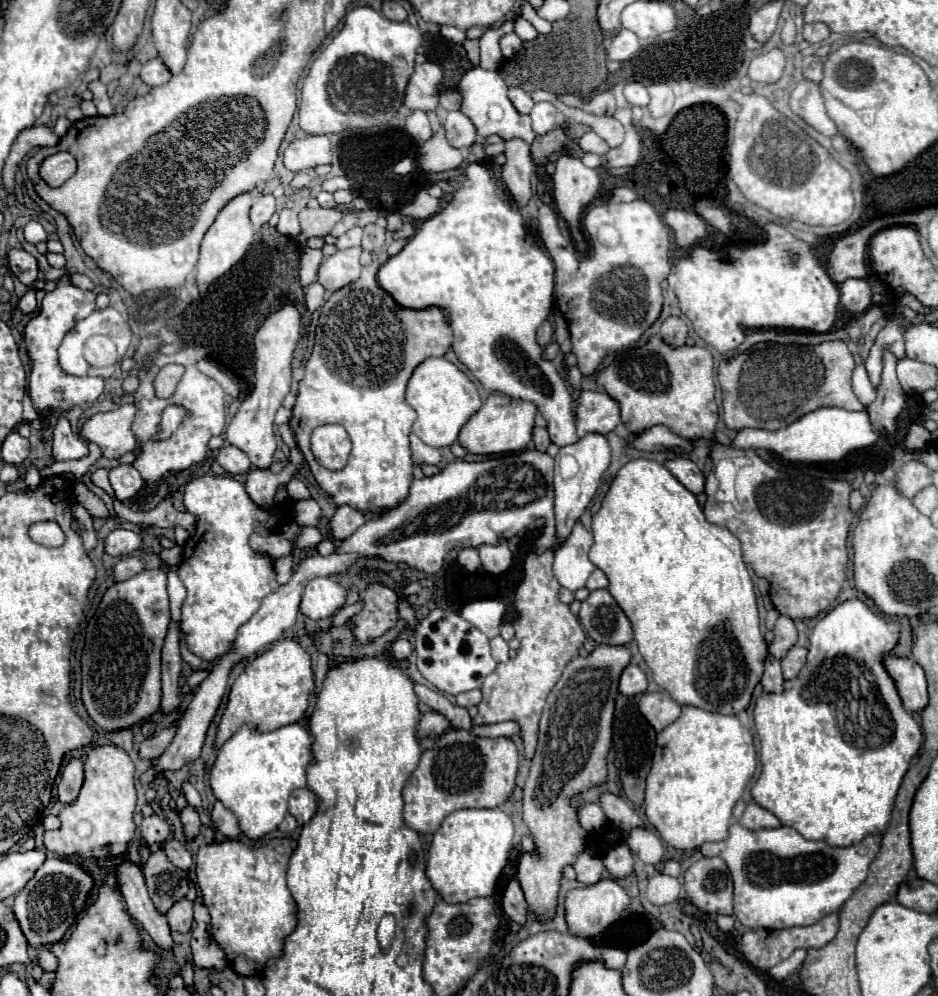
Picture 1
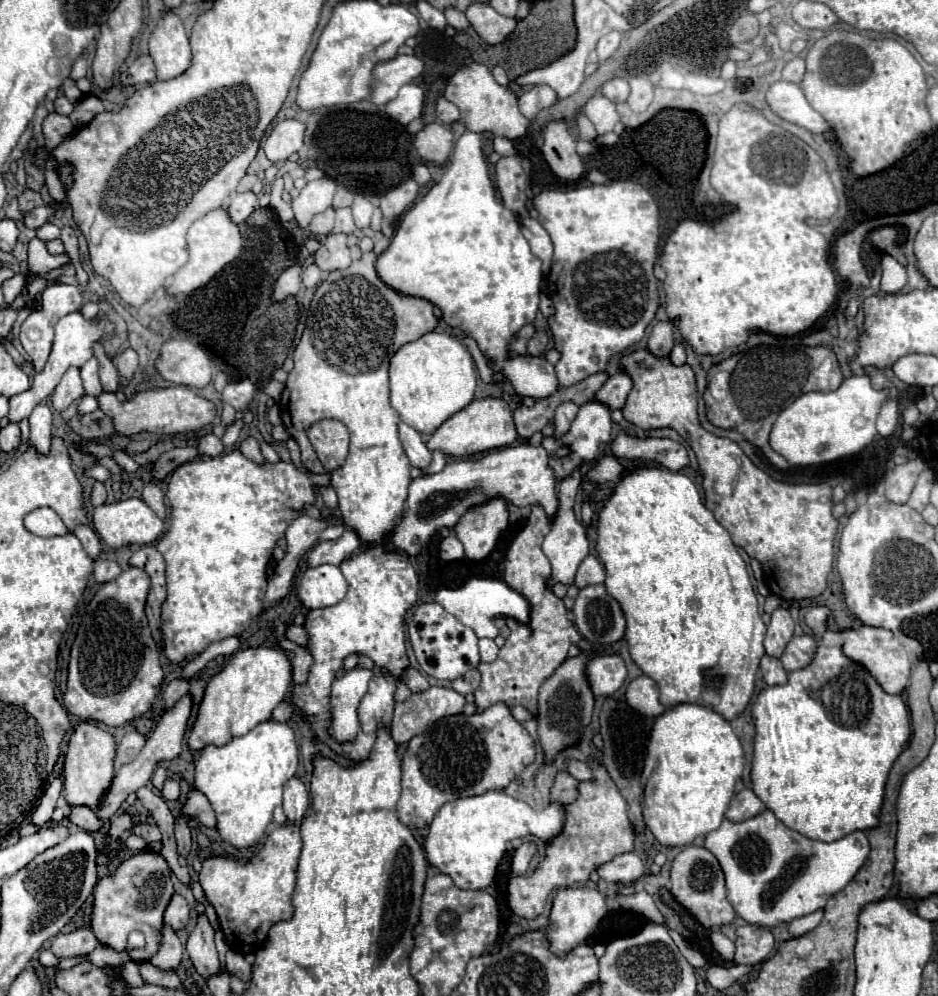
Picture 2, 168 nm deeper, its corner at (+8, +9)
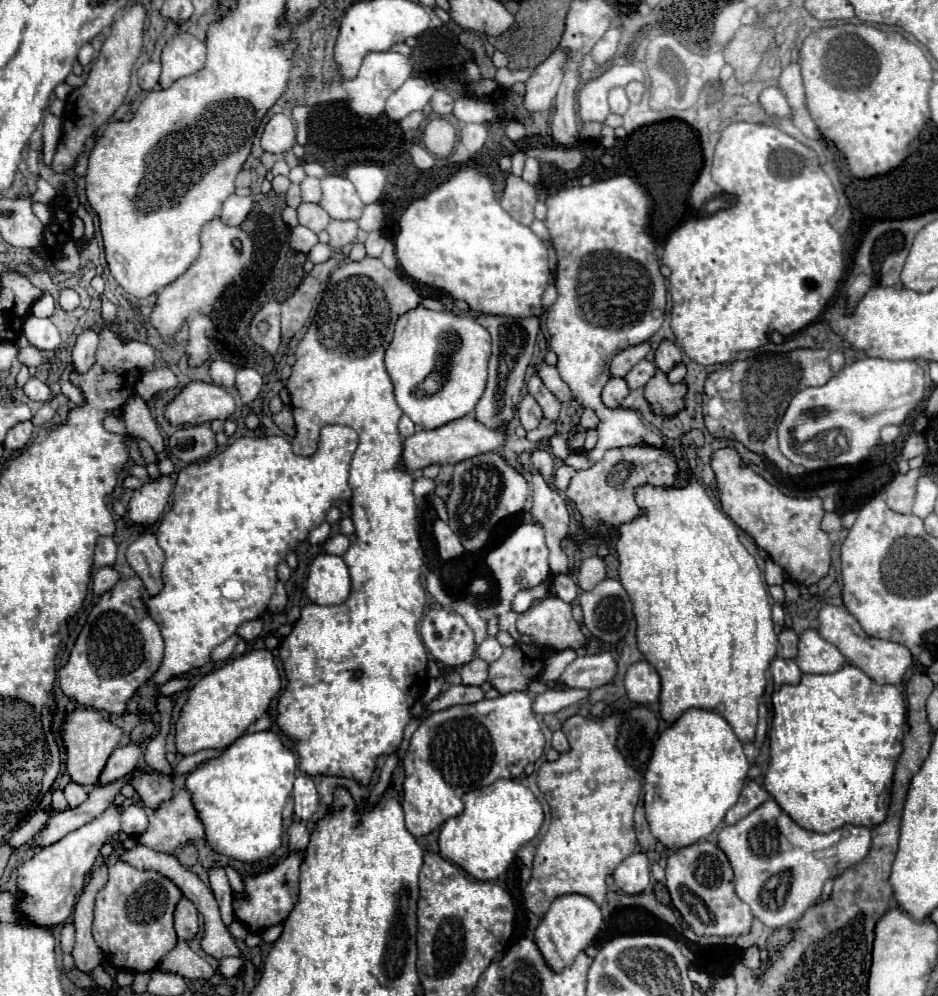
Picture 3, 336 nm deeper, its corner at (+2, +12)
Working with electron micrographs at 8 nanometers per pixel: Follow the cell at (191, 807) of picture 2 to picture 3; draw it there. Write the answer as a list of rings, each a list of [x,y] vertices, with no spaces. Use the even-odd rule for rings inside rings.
[[[182,788],[172,800],[160,804],[150,814],[148,828],[136,838],[142,846],[172,854],[178,846],[204,838],[204,826],[192,806],[190,794]]]

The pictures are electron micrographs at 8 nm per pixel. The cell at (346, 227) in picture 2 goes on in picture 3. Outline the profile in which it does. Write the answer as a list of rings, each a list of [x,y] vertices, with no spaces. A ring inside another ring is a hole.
[[[324,176],[320,178],[322,200],[320,206],[336,220],[358,220],[362,216],[364,204],[348,178]]]

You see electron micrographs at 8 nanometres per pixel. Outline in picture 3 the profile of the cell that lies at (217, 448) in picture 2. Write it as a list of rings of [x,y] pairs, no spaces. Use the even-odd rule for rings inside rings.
[[[198,424],[198,426],[184,426],[178,428],[168,438],[168,450],[184,464],[198,462],[202,458],[208,458],[216,448],[214,432],[210,430],[210,424]]]

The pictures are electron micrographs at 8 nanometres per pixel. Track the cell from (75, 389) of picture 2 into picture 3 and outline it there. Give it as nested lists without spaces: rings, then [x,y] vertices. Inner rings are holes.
[[[84,330],[78,336],[76,346],[72,350],[72,366],[78,372],[86,372],[96,360],[96,348],[98,348],[98,332],[96,330]]]

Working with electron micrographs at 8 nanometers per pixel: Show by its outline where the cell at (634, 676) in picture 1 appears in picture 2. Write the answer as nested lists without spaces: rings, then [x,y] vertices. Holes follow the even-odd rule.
[[[598,655],[588,661],[586,667],[588,681],[594,695],[612,695],[616,693],[628,677],[628,669],[620,655]]]

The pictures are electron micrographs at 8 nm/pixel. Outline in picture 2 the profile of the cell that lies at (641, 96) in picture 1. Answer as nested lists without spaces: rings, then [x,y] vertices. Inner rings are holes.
[[[614,77],[602,85],[602,95],[608,97],[612,103],[624,103],[628,99],[628,93],[630,93],[630,85],[626,79],[620,77]]]

